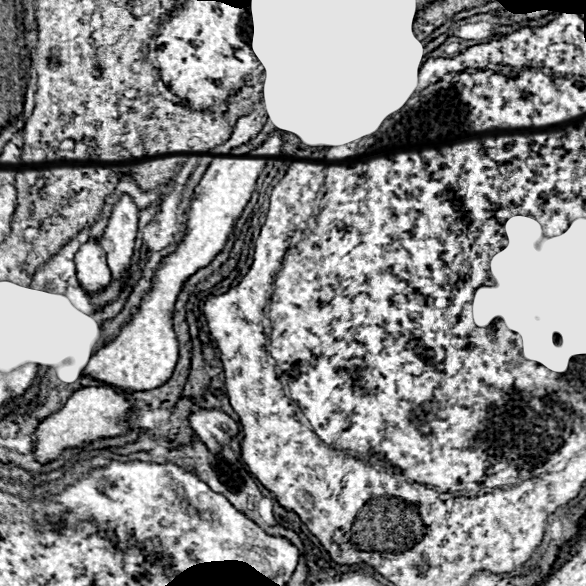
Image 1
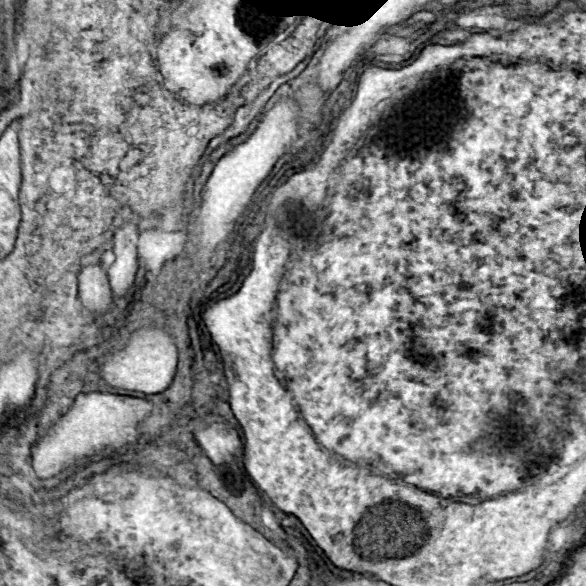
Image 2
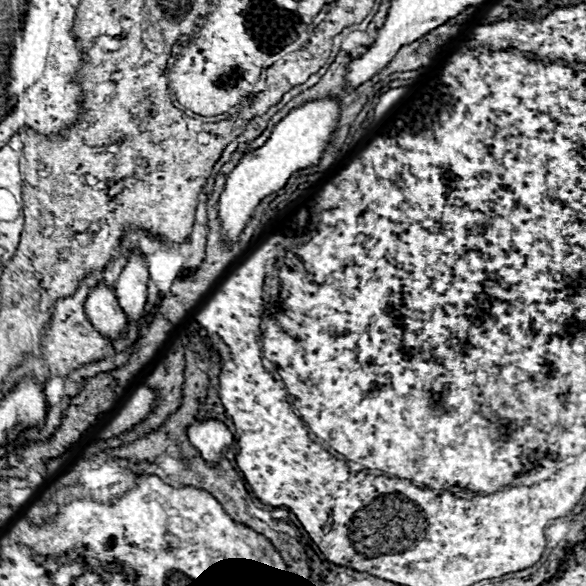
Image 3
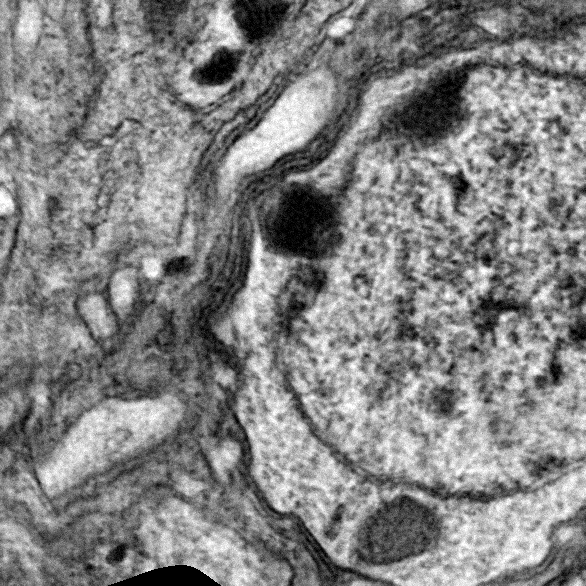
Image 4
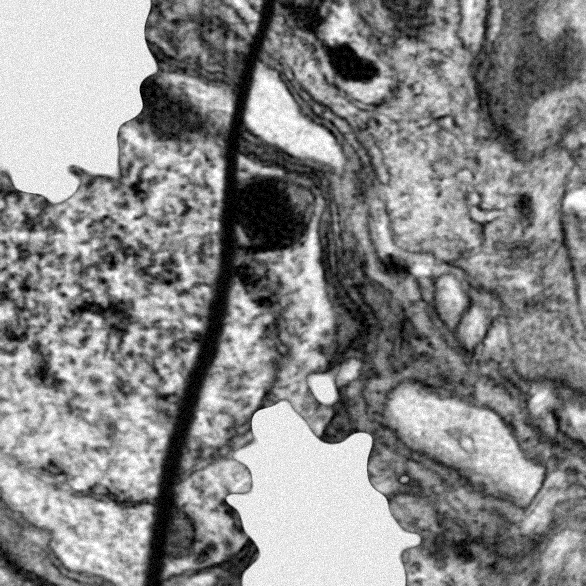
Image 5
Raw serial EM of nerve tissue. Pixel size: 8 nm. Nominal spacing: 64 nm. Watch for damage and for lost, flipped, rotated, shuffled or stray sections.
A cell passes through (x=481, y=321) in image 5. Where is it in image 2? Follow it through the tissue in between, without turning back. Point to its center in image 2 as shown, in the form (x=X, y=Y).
(x=96, y=294)

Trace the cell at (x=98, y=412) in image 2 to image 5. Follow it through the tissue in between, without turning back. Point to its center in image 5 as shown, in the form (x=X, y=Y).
(x=471, y=438)

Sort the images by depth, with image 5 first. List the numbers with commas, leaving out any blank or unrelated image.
5, 4, 3, 2, 1

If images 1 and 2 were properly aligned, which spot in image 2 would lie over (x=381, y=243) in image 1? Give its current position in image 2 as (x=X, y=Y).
(x=382, y=254)

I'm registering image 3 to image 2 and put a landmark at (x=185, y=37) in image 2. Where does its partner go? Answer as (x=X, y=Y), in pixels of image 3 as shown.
(x=194, y=46)

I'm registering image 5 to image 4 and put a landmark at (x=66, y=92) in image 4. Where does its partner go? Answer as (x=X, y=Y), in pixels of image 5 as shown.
(x=510, y=90)

